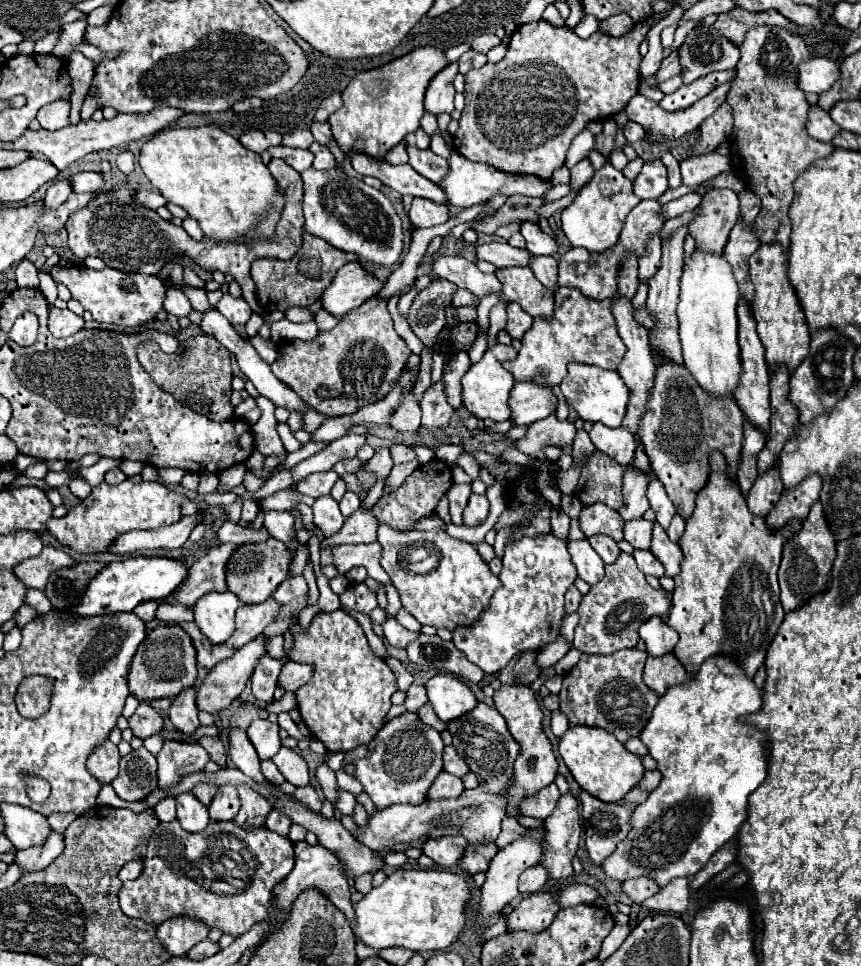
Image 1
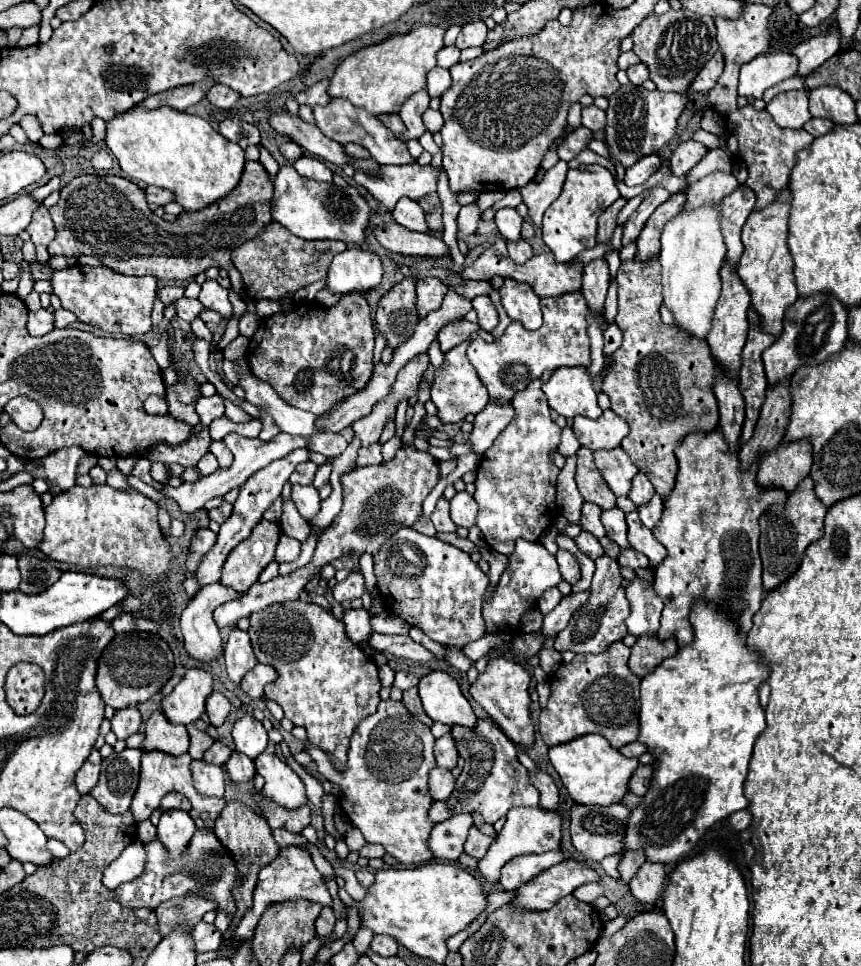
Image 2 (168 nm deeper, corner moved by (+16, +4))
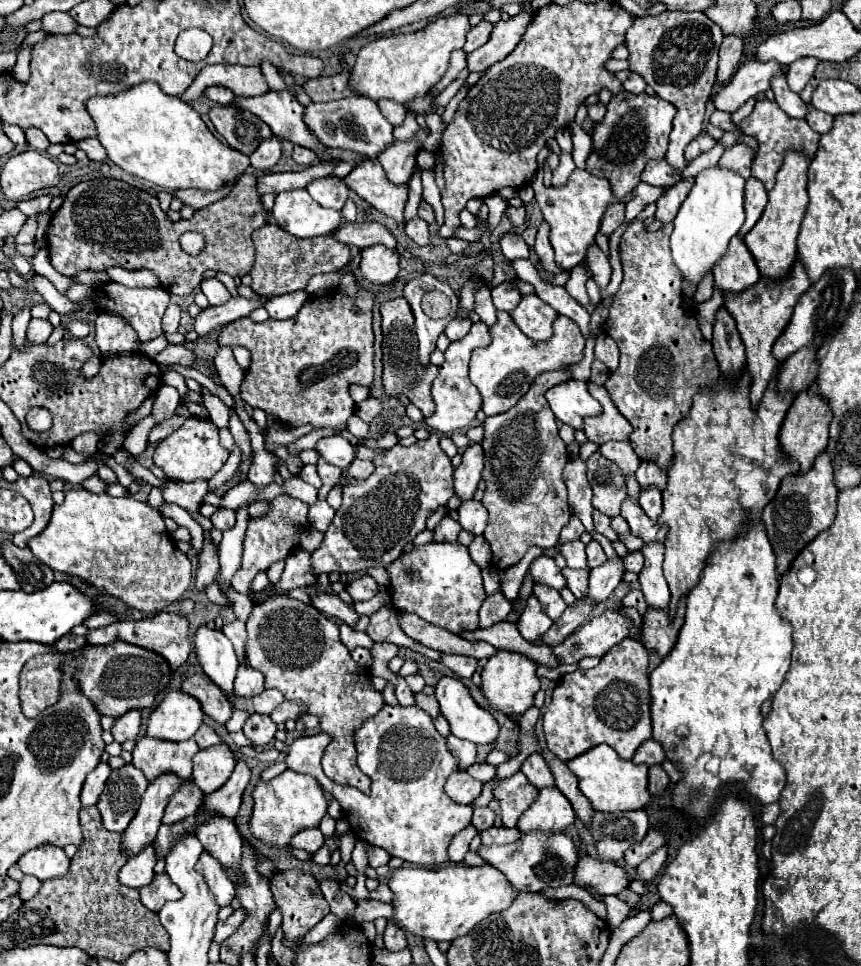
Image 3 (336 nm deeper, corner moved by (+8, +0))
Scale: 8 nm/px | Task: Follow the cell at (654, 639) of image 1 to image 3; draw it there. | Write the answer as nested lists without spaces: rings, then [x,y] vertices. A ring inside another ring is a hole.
[[[650,543],[642,547],[642,553],[646,557],[644,569],[640,571],[640,591],[644,593],[644,599],[650,609],[664,611],[670,607],[670,589],[662,575],[662,561],[664,561],[664,545]]]

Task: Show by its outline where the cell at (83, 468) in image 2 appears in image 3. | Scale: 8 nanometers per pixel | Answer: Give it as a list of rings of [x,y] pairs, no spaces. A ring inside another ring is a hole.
[[[97,474],[92,475],[88,479],[84,480],[82,487],[93,493],[105,493],[108,485],[104,483]]]

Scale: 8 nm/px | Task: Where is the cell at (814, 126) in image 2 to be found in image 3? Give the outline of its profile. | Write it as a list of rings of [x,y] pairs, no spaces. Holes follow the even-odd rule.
[[[812,107],[812,111],[808,113],[808,125],[816,131],[816,133],[820,133],[820,135],[824,135],[824,133],[828,133],[830,129],[832,129],[832,123],[834,123],[834,117],[832,115],[828,115],[828,113],[822,113],[822,111],[814,111],[814,107]]]

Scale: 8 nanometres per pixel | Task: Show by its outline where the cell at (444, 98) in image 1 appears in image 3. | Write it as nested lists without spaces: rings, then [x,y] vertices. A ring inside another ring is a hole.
[[[420,127],[418,133],[414,135],[412,141],[396,141],[392,147],[388,147],[382,155],[380,155],[380,163],[388,175],[388,179],[392,179],[392,183],[406,183],[416,167],[416,155],[418,151],[424,147],[424,141],[428,137],[428,129]]]

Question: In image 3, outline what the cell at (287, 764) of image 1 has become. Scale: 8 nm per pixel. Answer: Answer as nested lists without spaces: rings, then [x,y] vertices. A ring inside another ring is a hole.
[[[286,769],[272,781],[258,781],[254,793],[254,813],[250,819],[250,831],[254,837],[262,839],[272,847],[284,847],[296,831],[306,827],[316,827],[328,809],[322,787],[310,775]]]

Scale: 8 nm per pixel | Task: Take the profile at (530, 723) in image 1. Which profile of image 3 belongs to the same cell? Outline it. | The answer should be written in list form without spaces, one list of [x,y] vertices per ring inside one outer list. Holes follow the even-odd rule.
[[[498,649],[498,653],[488,659],[482,671],[480,691],[492,709],[504,713],[506,717],[522,717],[524,711],[528,711],[534,705],[534,695],[540,691],[540,679],[536,677],[536,663],[524,655]]]

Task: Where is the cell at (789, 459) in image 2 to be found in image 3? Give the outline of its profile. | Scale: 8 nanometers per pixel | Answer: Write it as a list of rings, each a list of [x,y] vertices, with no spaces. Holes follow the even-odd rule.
[[[816,383],[808,389],[808,395],[800,395],[800,399],[796,399],[796,403],[790,405],[790,411],[782,423],[782,431],[778,439],[782,453],[800,463],[800,473],[806,473],[814,465],[816,457],[824,453],[828,443],[830,421],[832,421],[832,411],[828,411],[828,403],[824,403],[816,395]]]

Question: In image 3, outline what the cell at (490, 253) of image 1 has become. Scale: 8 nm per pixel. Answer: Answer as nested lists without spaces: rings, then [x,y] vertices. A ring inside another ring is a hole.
[[[374,221],[344,223],[344,227],[340,227],[340,231],[336,231],[334,237],[338,237],[342,243],[356,245],[360,249],[366,249],[372,245],[384,245],[388,249],[398,247],[396,237],[386,229],[386,225],[374,223]]]

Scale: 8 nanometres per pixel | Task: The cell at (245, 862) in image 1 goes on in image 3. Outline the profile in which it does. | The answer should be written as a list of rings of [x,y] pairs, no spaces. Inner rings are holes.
[[[168,873],[154,875],[152,883],[140,889],[140,901],[150,909],[150,911],[160,911],[162,905],[170,899],[180,899],[182,891],[170,881]]]

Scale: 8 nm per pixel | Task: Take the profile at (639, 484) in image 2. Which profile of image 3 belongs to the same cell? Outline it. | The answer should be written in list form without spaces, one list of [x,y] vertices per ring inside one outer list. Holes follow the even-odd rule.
[[[642,461],[638,471],[636,471],[636,481],[640,483],[642,489],[658,487],[660,491],[664,491],[664,487],[666,487],[666,473],[662,469],[658,469],[654,463]]]

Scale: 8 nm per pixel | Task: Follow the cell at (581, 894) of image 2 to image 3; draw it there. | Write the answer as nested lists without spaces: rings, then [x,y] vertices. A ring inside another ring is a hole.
[[[604,895],[602,899],[604,899],[606,907],[608,907],[608,923],[612,923],[612,927],[618,927],[632,911],[630,905],[620,901],[616,895]]]

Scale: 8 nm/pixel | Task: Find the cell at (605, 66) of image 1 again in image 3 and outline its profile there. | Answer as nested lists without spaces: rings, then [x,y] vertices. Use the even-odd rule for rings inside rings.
[[[570,1],[566,5],[550,3],[536,11],[536,21],[532,21],[532,27],[528,27],[528,35],[524,35],[524,39],[506,59],[482,73],[478,83],[472,85],[466,97],[460,101],[454,121],[444,131],[440,153],[446,159],[446,191],[442,193],[446,221],[438,231],[440,237],[454,237],[454,229],[460,225],[458,213],[466,207],[468,199],[484,199],[498,193],[502,187],[512,187],[516,191],[528,187],[538,171],[536,157],[540,149],[546,147],[548,139],[554,139],[560,129],[574,121],[580,103],[588,95],[598,95],[602,89],[608,89],[612,95],[624,91],[616,75],[606,69],[606,63],[612,59],[612,51],[626,43],[626,31],[632,27],[634,19],[636,17],[632,13],[618,7],[614,1]]]

